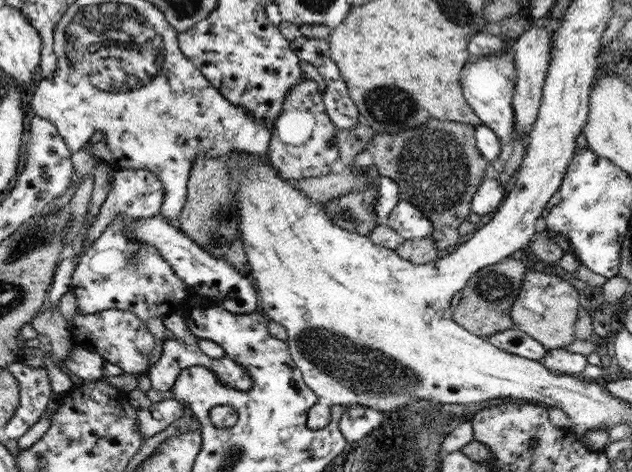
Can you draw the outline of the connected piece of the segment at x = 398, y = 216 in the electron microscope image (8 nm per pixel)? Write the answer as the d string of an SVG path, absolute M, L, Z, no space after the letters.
M401 200L384 223L396 230L405 240L418 240L432 235L432 222L408 200Z

